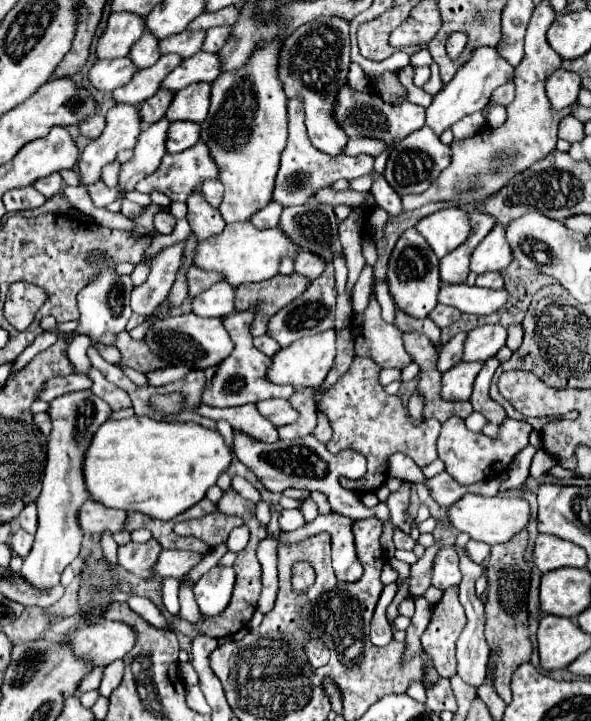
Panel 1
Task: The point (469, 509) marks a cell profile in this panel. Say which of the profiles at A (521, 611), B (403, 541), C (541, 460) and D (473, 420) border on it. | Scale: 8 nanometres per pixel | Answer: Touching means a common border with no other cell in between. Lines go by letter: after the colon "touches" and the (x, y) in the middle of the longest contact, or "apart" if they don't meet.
A: touches (510, 539)
B: apart
C: apart
D: apart

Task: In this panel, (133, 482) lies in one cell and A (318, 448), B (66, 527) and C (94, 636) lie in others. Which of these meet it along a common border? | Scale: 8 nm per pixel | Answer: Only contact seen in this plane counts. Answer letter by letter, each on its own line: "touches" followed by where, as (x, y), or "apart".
A: touches (231, 449)
B: touches (85, 458)
C: apart

